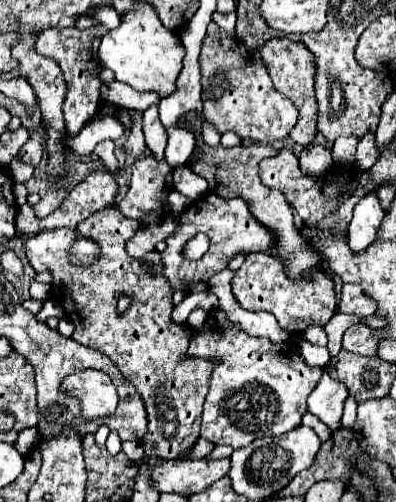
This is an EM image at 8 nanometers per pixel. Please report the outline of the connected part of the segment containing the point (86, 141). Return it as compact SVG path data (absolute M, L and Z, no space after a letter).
M105 116L105 118L97 118L91 120L89 124L85 124L85 128L81 128L81 132L75 138L65 136L65 146L79 156L87 156L95 150L95 146L101 140L117 140L125 134L125 128L121 124L121 120L117 116Z

